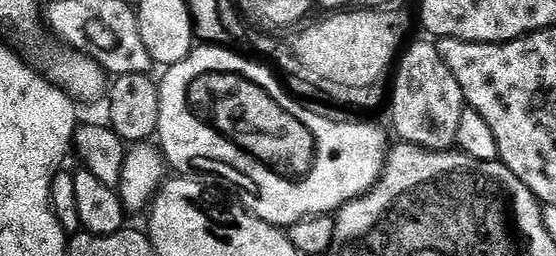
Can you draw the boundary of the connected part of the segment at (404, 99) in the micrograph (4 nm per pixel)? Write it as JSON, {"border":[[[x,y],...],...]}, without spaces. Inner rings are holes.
{"border":[[[430,44],[414,45],[401,54],[393,74],[390,117],[394,120],[395,131],[402,136],[399,138],[405,144],[427,149],[431,153],[445,153],[457,146],[460,115],[467,108],[467,103],[460,91],[460,83],[456,83],[452,71],[448,71],[440,59],[437,44]]]}

